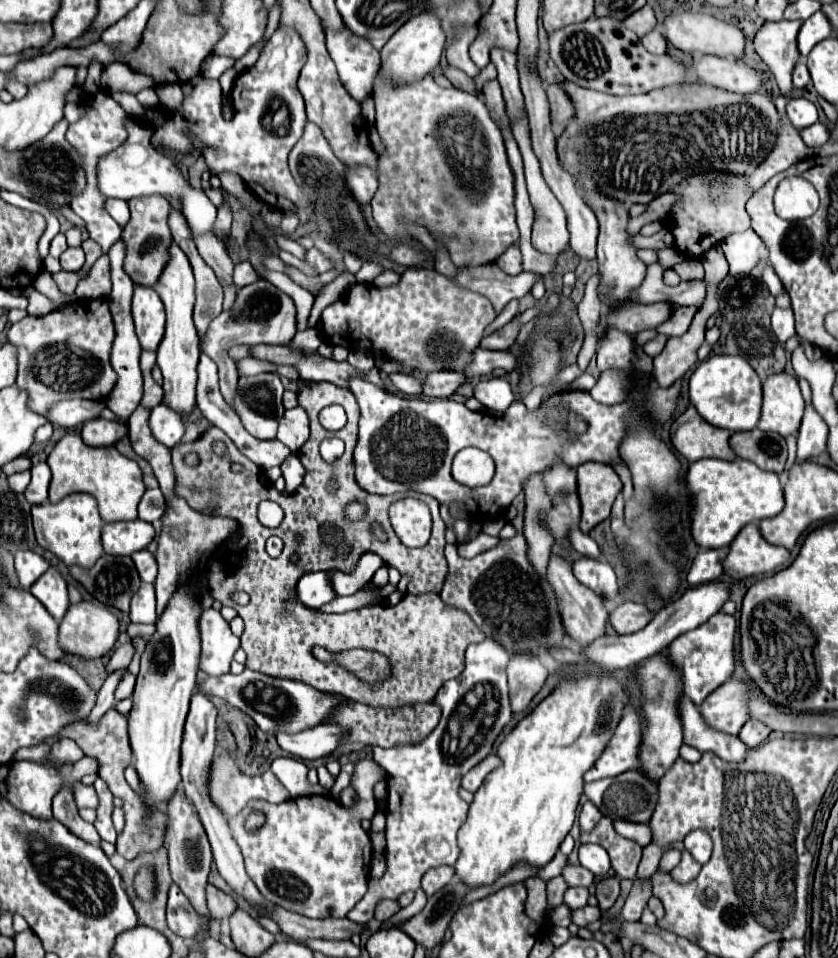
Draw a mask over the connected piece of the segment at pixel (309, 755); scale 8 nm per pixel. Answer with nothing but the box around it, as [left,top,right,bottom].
[276,723,346,759]

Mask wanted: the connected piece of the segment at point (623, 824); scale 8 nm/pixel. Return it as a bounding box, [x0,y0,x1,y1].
[614,821,652,847]

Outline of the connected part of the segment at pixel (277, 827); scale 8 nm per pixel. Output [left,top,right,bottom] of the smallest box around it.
[228,757,384,919]

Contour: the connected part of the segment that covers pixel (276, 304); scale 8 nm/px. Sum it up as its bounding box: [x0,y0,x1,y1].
[200,281,296,407]

